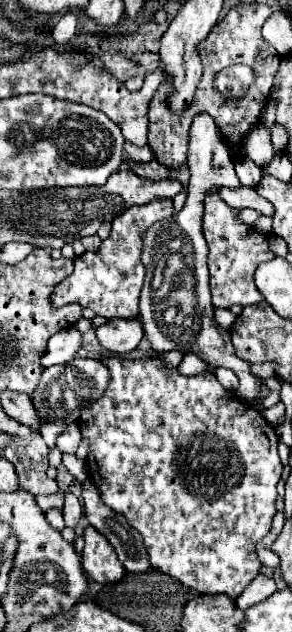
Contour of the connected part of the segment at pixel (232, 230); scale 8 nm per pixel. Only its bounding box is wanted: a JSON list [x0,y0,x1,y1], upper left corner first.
[202,193,274,307]

